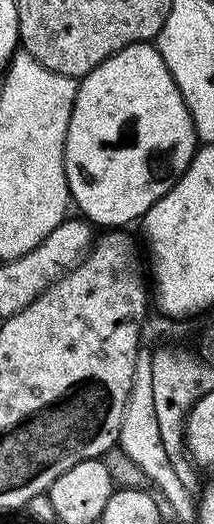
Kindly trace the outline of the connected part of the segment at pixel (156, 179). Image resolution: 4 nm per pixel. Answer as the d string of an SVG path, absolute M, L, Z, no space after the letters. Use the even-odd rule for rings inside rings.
M135 43L133 47L126 47L123 51L117 51L112 57L108 57L104 66L92 69L92 73L88 73L78 83L78 92L76 93L76 101L74 107L70 110L70 124L68 125L68 133L66 134L66 176L68 177L68 189L70 190L70 198L75 208L79 207L81 214L85 216L91 224L97 225L102 229L122 229L133 221L141 220L148 209L152 209L152 205L156 205L156 201L160 201L160 197L164 197L164 193L168 193L173 187L174 182L178 180L186 171L187 165L192 161L196 150L196 132L194 122L190 116L190 111L186 108L184 97L180 93L180 89L174 83L174 78L168 73L168 69L164 65L164 61L160 57L157 46L150 43ZM106 70L110 70L114 74L114 79L118 83L126 86L127 95L118 91L114 95L114 99L118 103L122 103L127 99L130 104L127 105L126 111L110 111L110 107L106 104ZM146 95L154 95L151 103L142 103L146 99Z

